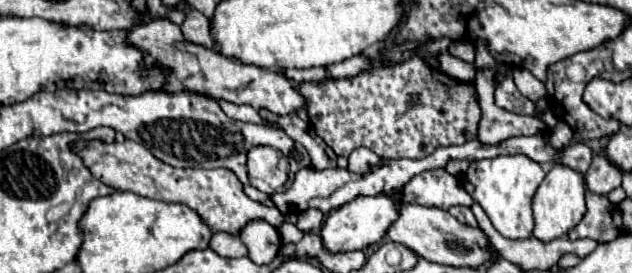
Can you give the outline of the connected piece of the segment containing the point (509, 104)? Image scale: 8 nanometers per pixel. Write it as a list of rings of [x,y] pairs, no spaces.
[[[504,76],[500,86],[496,88],[496,104],[500,108],[508,108],[508,112],[514,114],[534,114],[534,102],[524,98],[518,90],[516,84],[512,82],[512,76]]]

